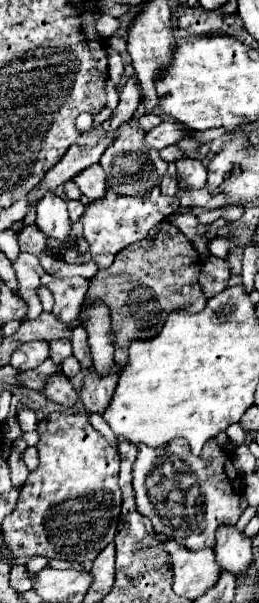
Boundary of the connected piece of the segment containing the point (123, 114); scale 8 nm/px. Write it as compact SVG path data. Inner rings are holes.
M128 78L126 84L120 88L120 102L118 102L118 106L114 108L112 116L102 124L102 128L106 132L116 130L122 122L132 118L132 114L136 112L138 104L140 104L140 88L136 86L136 82L132 78Z

